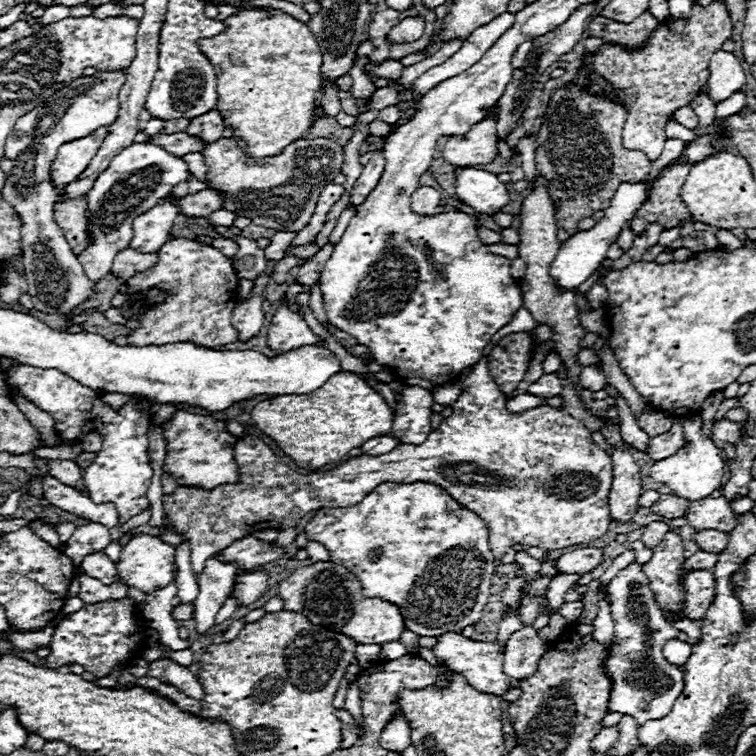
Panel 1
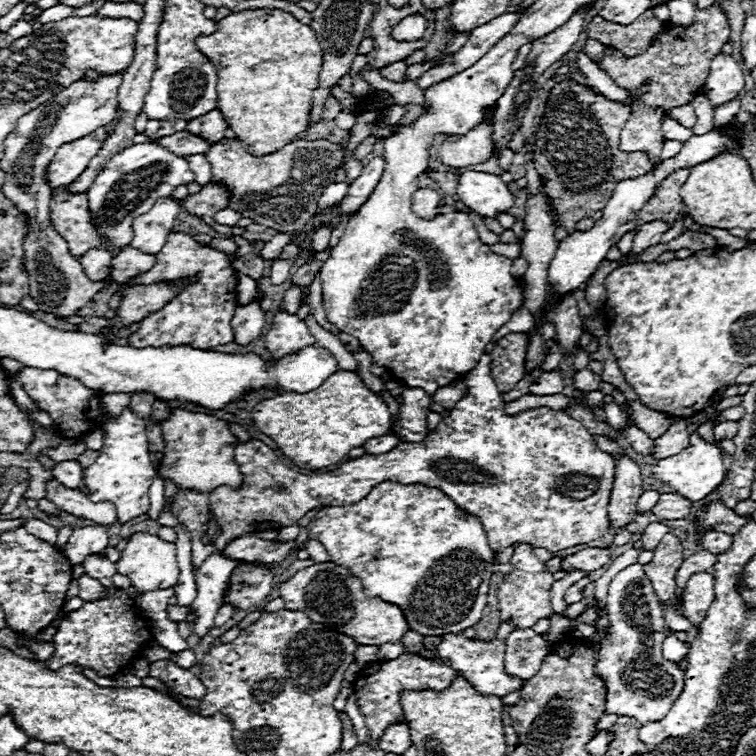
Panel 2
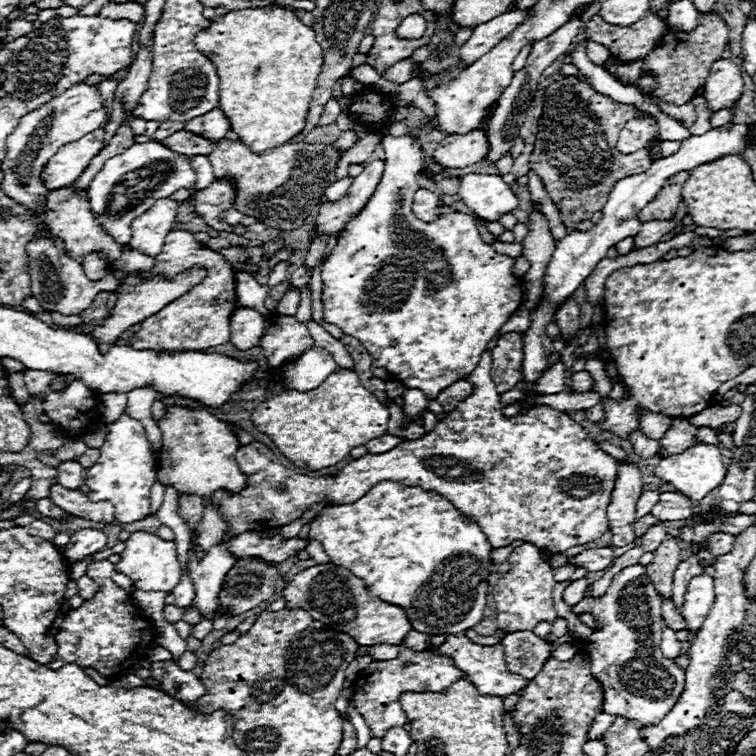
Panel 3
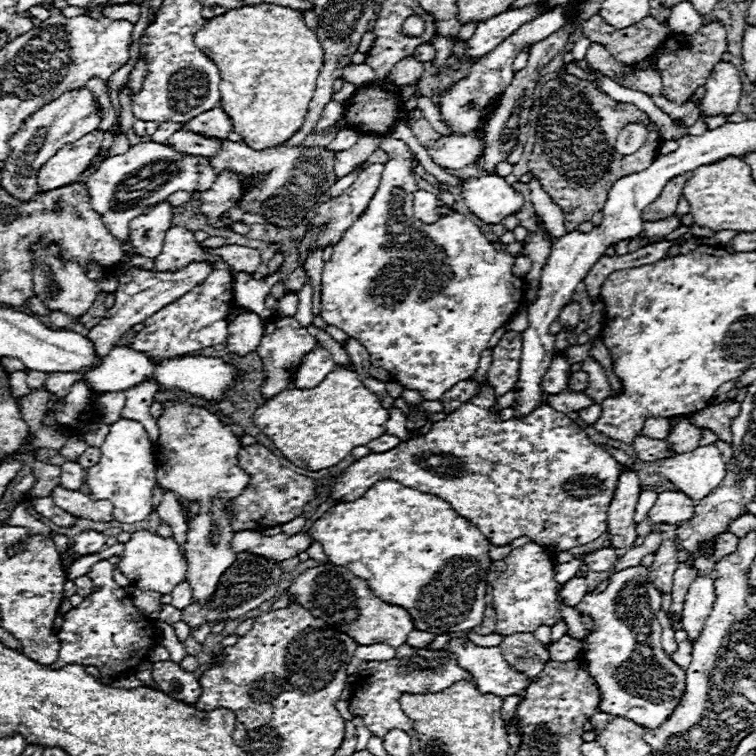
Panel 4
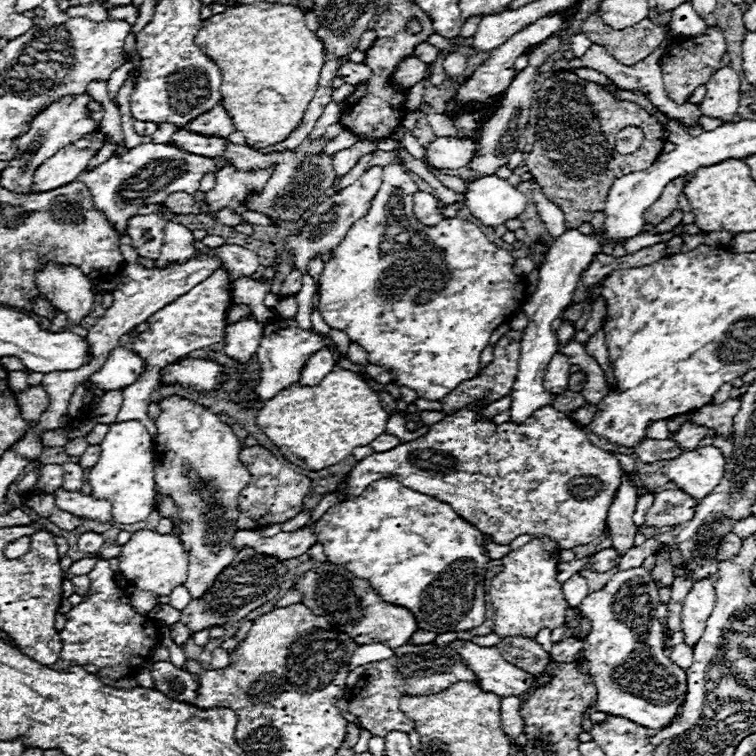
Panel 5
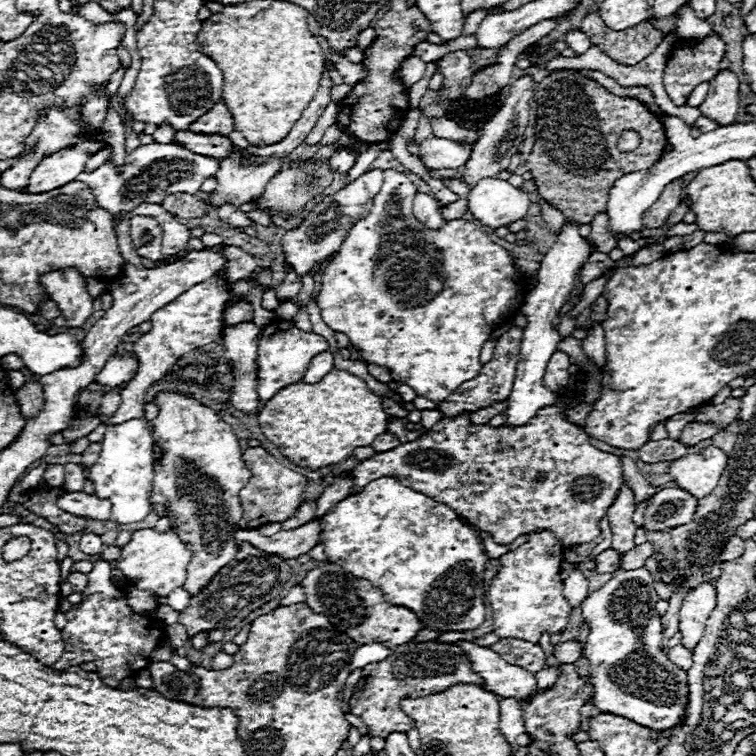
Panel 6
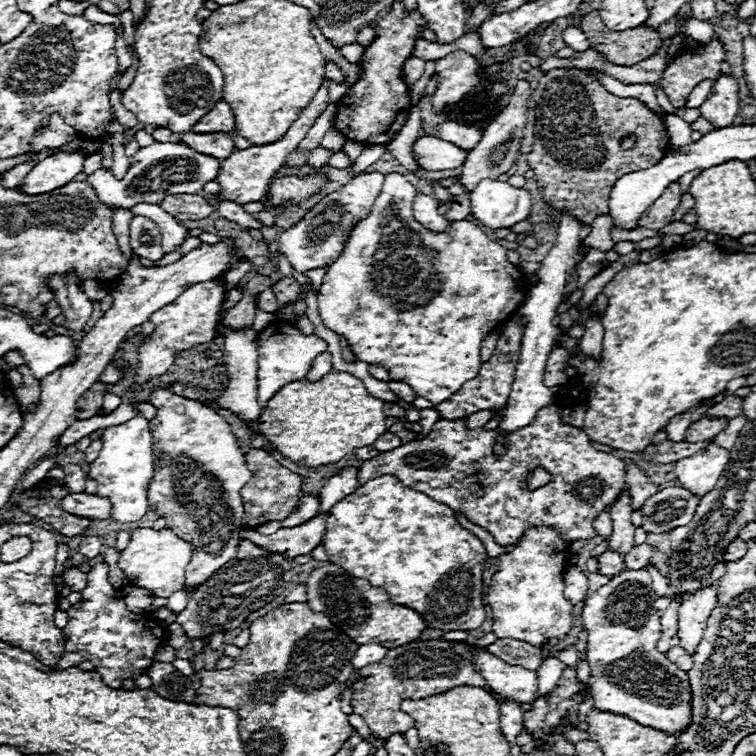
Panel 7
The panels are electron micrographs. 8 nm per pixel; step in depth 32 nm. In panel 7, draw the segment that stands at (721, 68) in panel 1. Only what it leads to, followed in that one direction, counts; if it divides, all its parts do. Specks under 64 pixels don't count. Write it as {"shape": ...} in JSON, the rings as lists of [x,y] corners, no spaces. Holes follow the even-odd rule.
{"shape":[[[720,76],[710,90],[710,96],[706,98],[706,104],[702,104],[700,114],[712,124],[712,130],[718,130],[732,126],[738,112],[738,82],[734,76]]]}

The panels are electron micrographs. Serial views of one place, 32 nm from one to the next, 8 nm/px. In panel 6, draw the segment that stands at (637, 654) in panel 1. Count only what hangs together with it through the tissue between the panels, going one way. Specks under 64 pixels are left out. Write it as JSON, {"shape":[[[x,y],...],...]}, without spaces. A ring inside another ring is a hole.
{"shape":[[[646,568],[618,570],[606,586],[592,592],[582,602],[584,622],[588,626],[596,626],[596,648],[584,648],[582,654],[590,662],[590,684],[594,686],[592,700],[600,712],[610,712],[616,716],[630,718],[646,728],[664,730],[682,724],[686,716],[686,704],[690,692],[688,692],[686,672],[680,670],[674,662],[670,662],[666,652],[660,650],[662,624],[660,624],[660,616],[654,610],[656,602],[658,596],[652,586],[652,576]]]}

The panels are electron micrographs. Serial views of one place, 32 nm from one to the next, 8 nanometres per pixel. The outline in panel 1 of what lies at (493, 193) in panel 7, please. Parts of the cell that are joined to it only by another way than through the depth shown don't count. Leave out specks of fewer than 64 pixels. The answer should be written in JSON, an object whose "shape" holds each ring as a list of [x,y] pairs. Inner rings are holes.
{"shape":[[[456,168],[456,196],[476,212],[492,216],[510,204],[510,192],[496,174],[474,168]]]}

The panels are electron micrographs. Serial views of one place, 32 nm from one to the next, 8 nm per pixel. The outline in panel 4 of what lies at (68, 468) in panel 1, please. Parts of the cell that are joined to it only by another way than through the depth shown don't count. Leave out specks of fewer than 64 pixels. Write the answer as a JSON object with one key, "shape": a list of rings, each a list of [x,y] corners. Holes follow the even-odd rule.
{"shape":[[[64,462],[60,468],[60,486],[66,490],[80,490],[80,486],[84,484],[84,468],[76,462]]]}

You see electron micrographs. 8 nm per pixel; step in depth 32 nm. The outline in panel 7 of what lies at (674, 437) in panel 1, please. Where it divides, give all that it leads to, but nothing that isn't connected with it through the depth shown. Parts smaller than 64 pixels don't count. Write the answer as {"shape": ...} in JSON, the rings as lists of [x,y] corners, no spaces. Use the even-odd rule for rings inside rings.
{"shape":[[[706,418],[688,428],[686,442],[702,442],[702,440],[712,440],[716,434],[720,434],[728,426],[726,418]]]}

